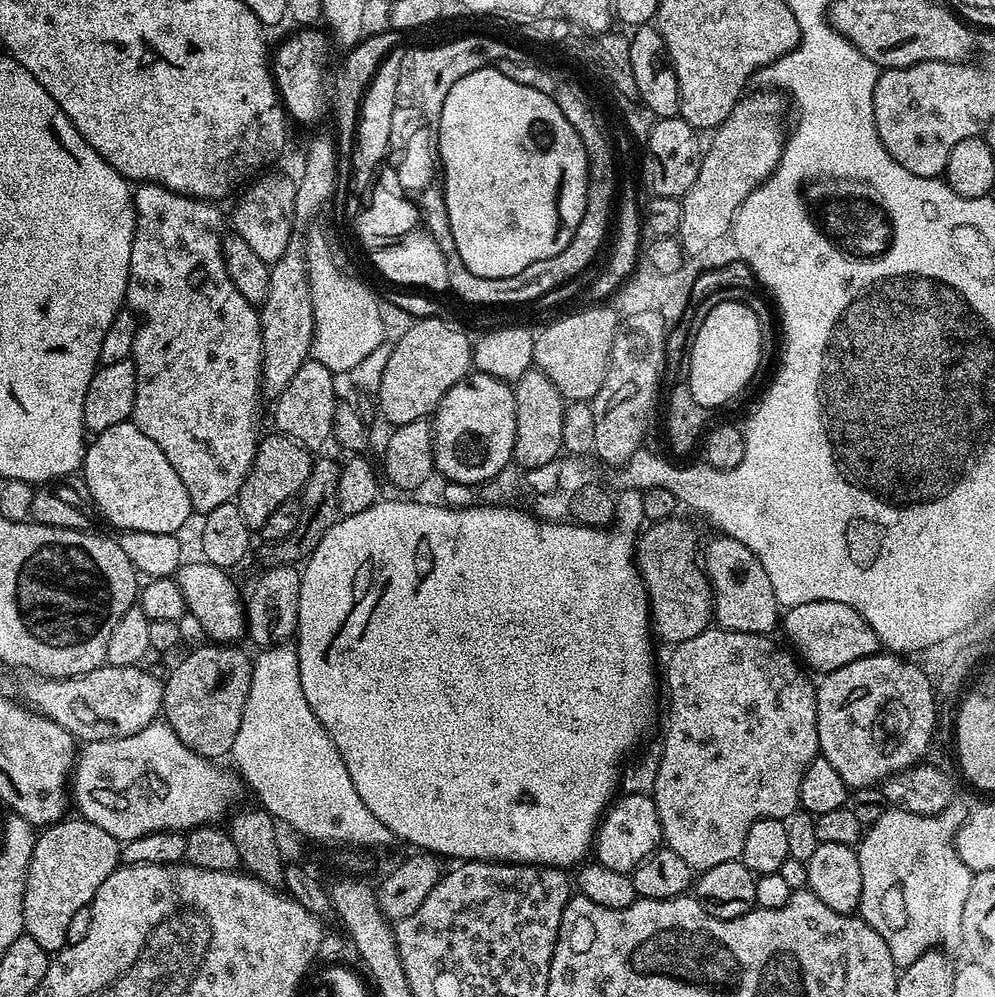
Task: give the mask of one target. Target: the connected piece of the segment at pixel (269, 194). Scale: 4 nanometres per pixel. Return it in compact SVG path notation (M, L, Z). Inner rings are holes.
M270 170L259 175L244 191L232 218L235 233L245 238L253 247L254 254L271 264L285 253L290 238L294 235L296 219L294 201L297 194L296 180L282 172Z

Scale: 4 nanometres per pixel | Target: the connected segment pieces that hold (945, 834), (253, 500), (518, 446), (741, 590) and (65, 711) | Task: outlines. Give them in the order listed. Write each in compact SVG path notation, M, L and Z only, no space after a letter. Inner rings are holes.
M949 806L937 816L923 816L904 808L889 807L863 833L856 848L858 866L862 866L859 915L871 928L878 930L878 934L882 934L886 946L890 946L894 962L901 969L937 946L948 949L961 943L962 906L966 906L966 894L970 894L974 874L956 853L956 832L966 819L965 809L956 807Z
M279 434L271 435L257 443L254 462L234 501L238 510L242 510L242 518L246 518L246 526L253 530L260 529L266 518L270 518L270 514L282 506L282 502L299 497L306 486L306 478L310 478L314 463L313 453L303 448L297 440Z
M530 370L515 381L516 393L516 437L512 455L515 463L521 464L524 470L541 468L553 463L562 452L562 418L566 401L562 393L538 370Z
M720 534L717 540L712 540L708 544L708 549L704 552L704 568L706 579L710 585L711 595L716 595L714 599L714 620L721 629L730 632L759 632L761 634L772 634L777 630L782 620L781 605L776 603L776 595L774 588L770 583L770 578L766 575L766 570L762 564L758 562L757 556L746 546L742 546L742 542L738 542L734 538Z
M105 662L81 676L61 680L28 678L20 688L20 696L19 699L32 711L40 712L46 718L58 722L58 726L62 726L62 730L66 730L77 741L113 740L138 734L138 730L157 723L164 707L164 680L151 676L144 666L114 666Z

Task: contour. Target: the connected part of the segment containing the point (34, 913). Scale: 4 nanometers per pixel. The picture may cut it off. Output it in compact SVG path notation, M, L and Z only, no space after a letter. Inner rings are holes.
M65 818L57 824L49 824L36 837L34 854L30 862L30 870L26 878L26 890L24 891L24 930L27 936L34 938L42 950L49 954L60 952L68 944L68 931L70 930L70 918L78 910L89 907L102 882L110 878L112 871L120 864L121 841L114 838L114 834L106 834L102 826L83 818Z

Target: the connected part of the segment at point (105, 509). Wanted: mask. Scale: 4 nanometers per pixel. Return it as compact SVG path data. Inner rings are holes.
M131 422L110 426L110 430L91 437L84 449L82 477L92 495L91 503L100 507L101 514L117 530L170 535L178 531L194 511L190 494L186 494L182 478L178 478L166 454Z

